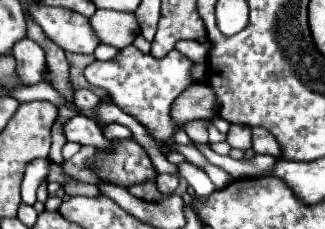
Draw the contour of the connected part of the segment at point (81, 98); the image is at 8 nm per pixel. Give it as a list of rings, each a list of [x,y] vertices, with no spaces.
[[[77,88],[77,90],[75,90],[75,106],[79,108],[79,112],[81,112],[83,116],[95,120],[101,128],[105,126],[105,124],[101,124],[101,122],[97,120],[97,116],[95,116],[95,108],[99,108],[99,96],[95,96],[91,90],[87,90],[87,88]]]

